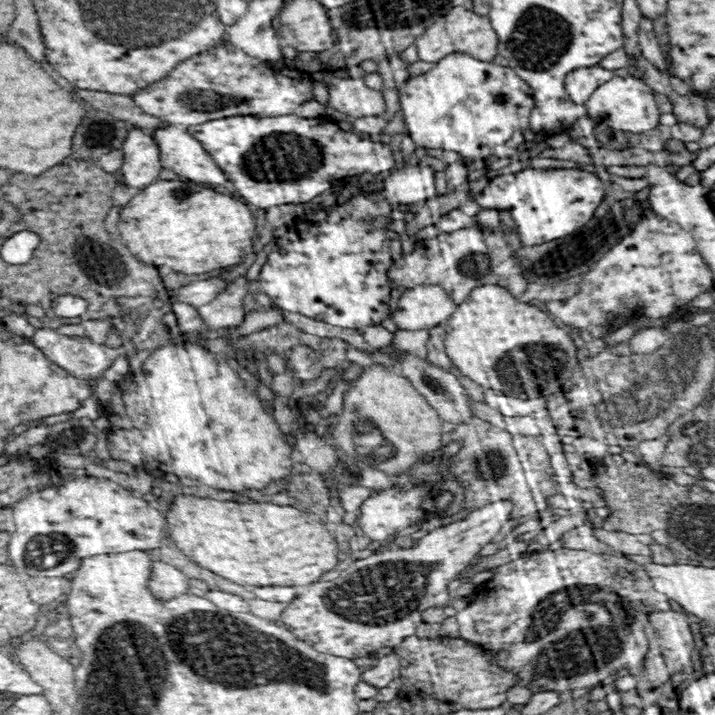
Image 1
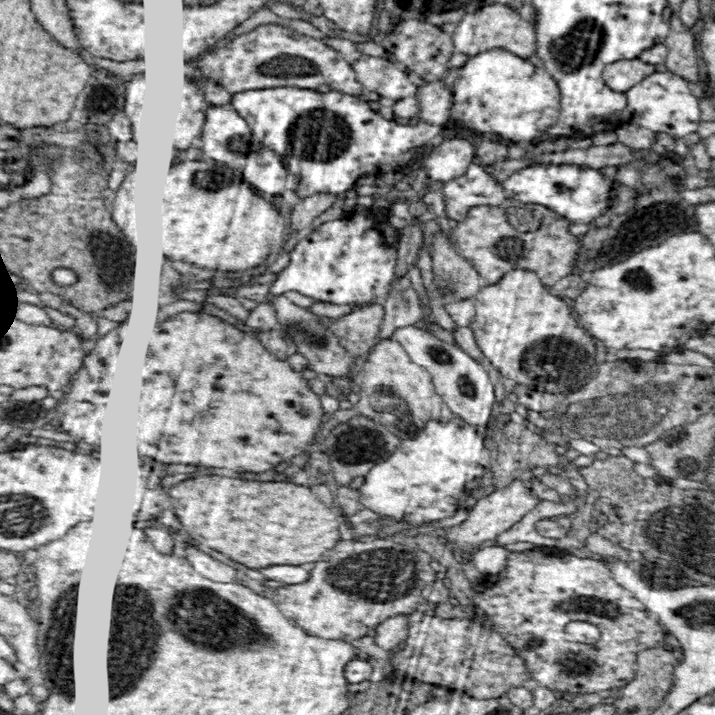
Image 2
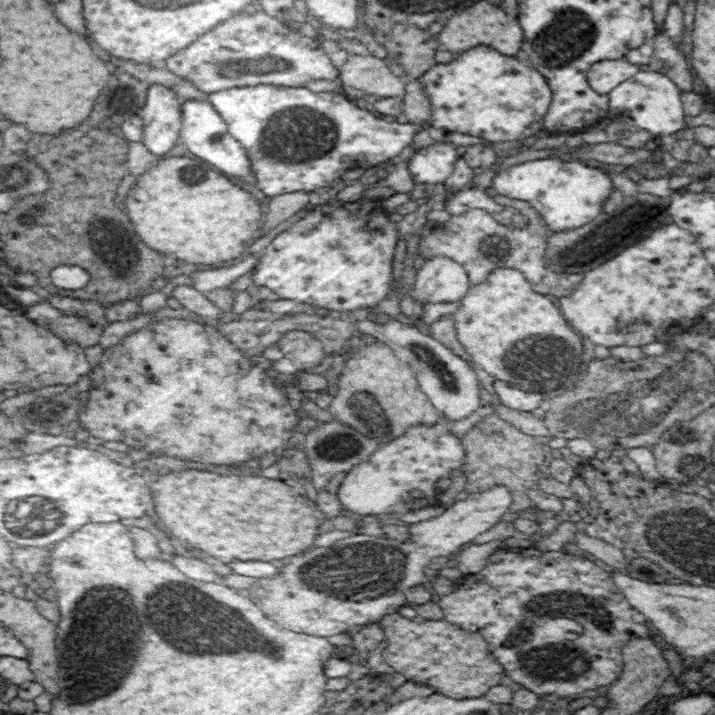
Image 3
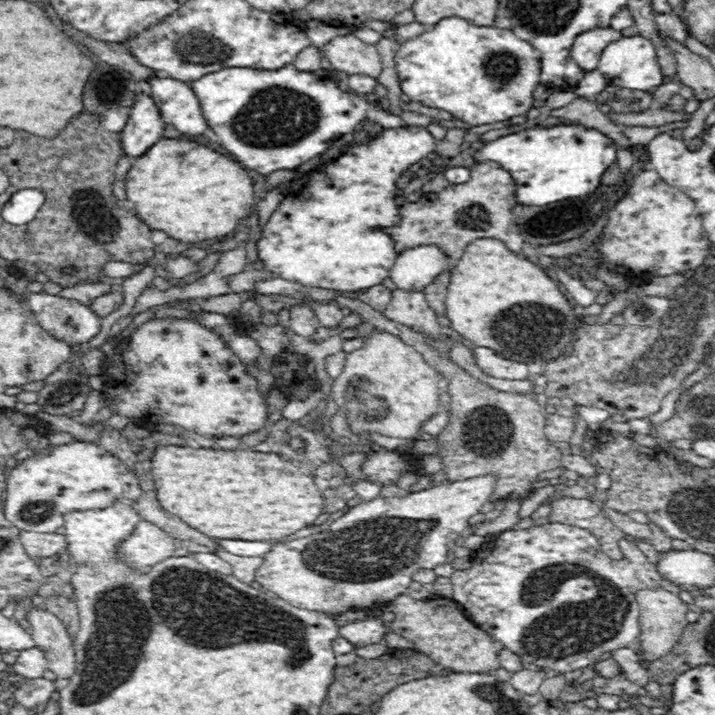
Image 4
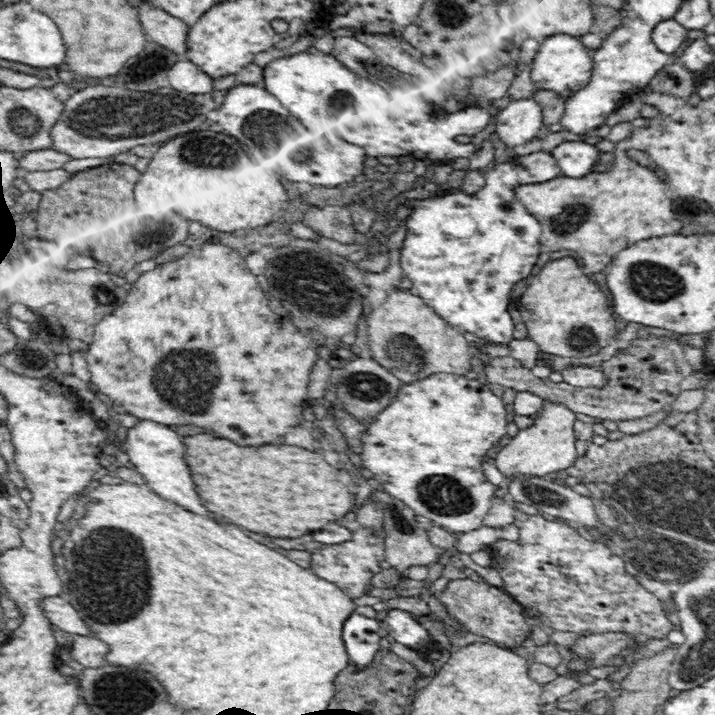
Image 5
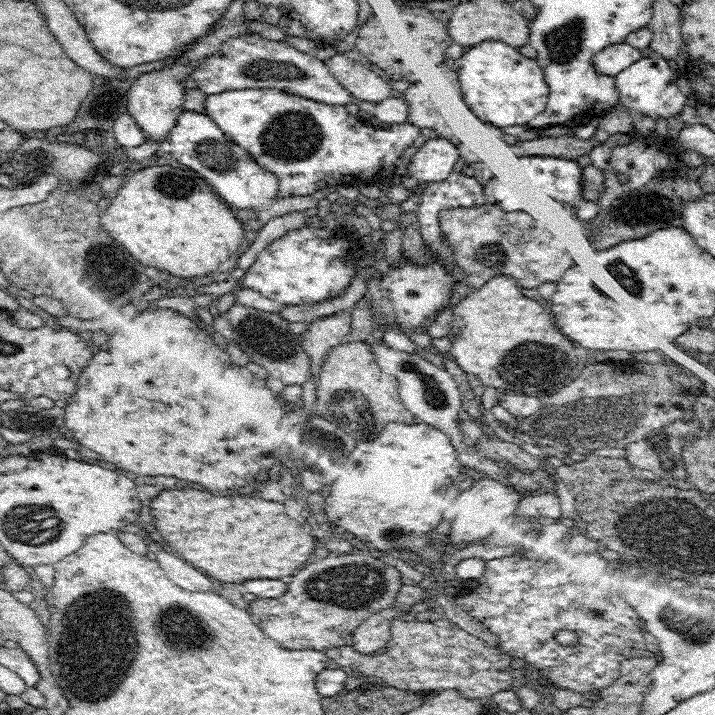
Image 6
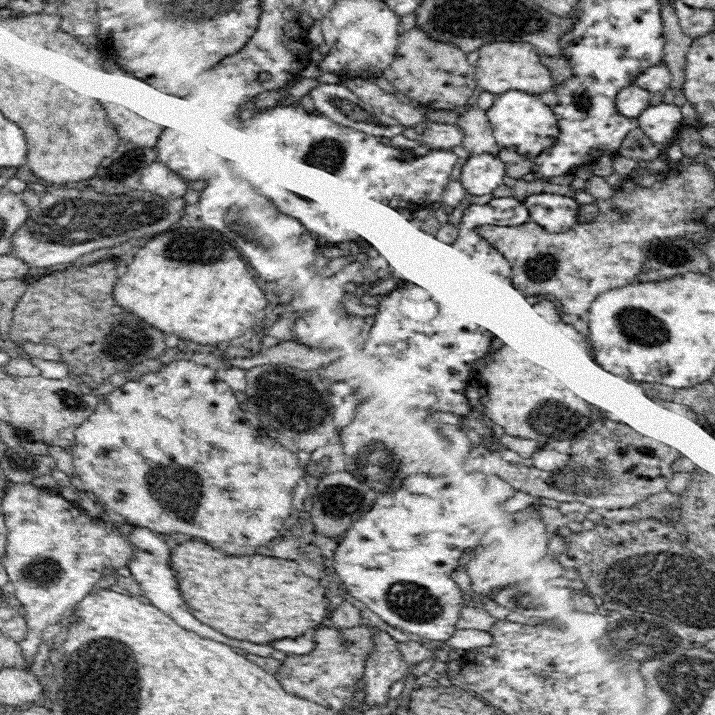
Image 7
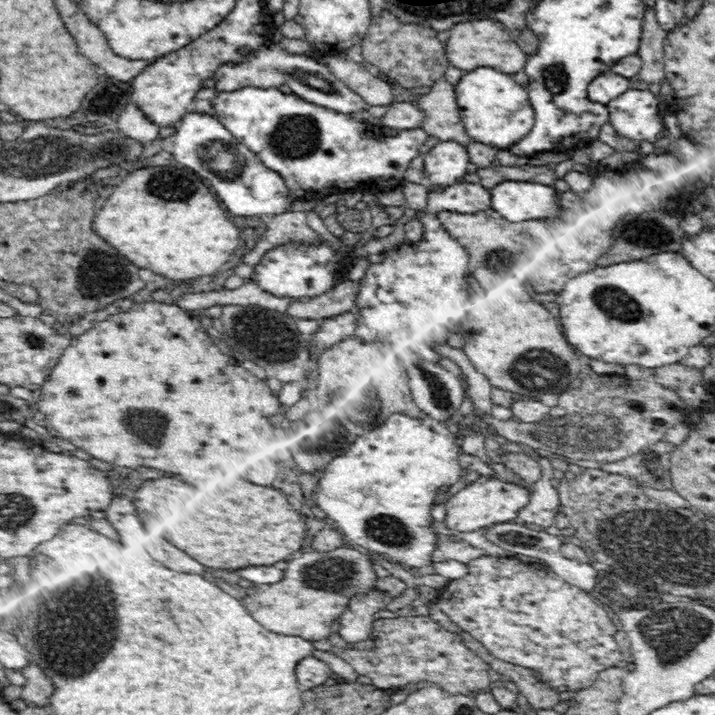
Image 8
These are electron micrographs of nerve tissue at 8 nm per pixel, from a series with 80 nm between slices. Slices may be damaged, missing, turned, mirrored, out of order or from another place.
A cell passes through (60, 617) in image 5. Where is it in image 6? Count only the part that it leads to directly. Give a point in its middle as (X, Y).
(27, 669)

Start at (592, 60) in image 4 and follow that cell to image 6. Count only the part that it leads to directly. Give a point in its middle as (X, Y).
(612, 60)

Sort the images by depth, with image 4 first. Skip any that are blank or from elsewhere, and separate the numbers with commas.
4, 1, 3, 2, 6, 8, 7, 5

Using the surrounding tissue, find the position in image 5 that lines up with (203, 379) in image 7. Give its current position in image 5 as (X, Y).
(225, 260)

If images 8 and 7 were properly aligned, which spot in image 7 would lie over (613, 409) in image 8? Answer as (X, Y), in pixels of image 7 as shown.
(625, 454)

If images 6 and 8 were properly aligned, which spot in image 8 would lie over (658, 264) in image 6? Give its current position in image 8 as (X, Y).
(655, 284)

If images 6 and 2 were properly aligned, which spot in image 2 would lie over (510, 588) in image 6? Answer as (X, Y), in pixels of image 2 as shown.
(526, 584)

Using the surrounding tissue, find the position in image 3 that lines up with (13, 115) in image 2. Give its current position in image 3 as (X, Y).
(28, 116)

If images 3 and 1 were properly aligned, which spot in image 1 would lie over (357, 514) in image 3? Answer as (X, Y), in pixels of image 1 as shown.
(372, 537)

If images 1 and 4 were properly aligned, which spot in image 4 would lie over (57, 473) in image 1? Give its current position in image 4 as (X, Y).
(41, 437)

